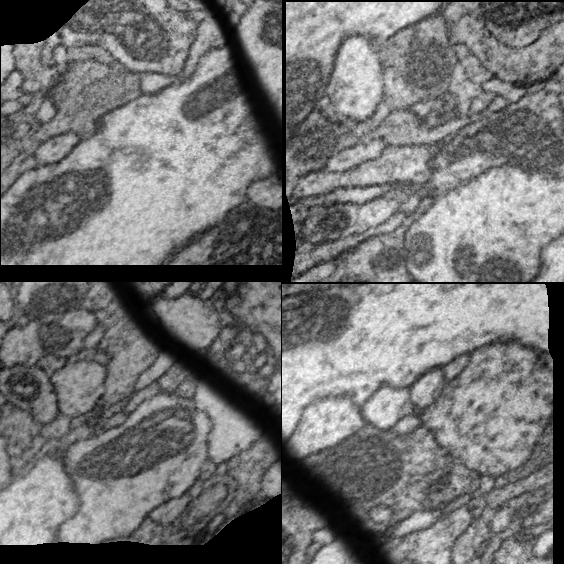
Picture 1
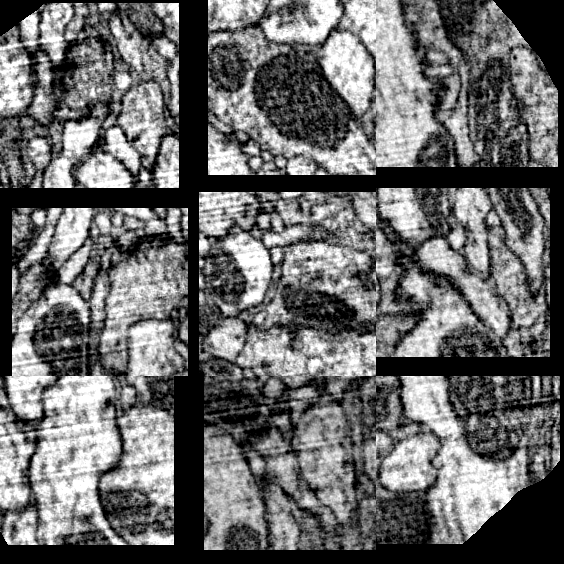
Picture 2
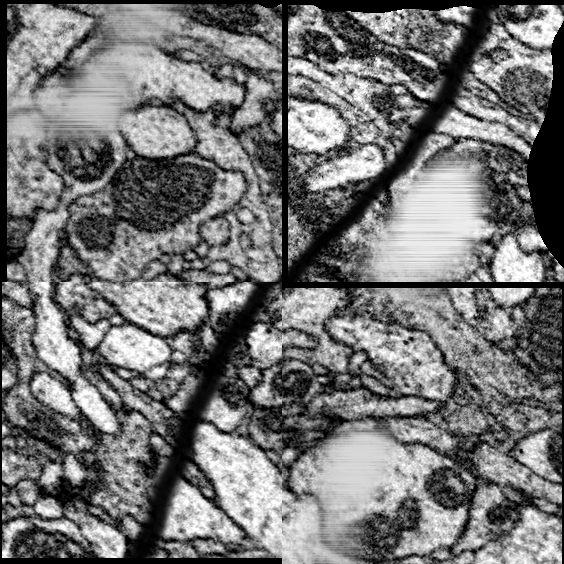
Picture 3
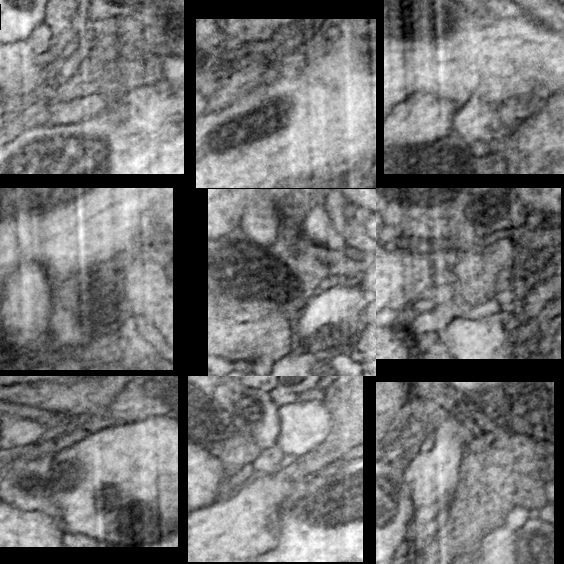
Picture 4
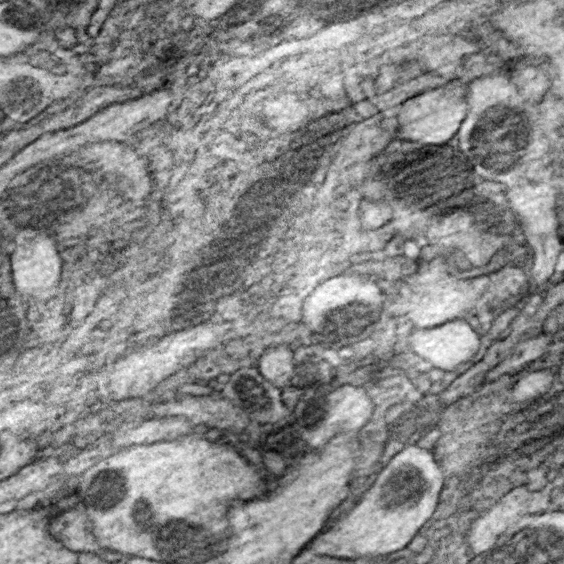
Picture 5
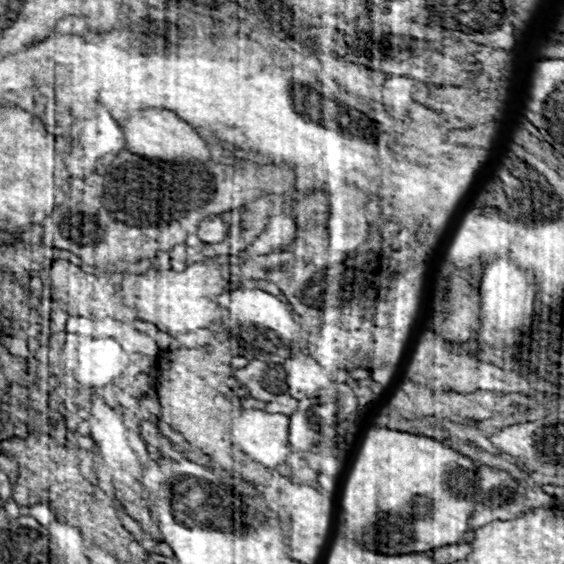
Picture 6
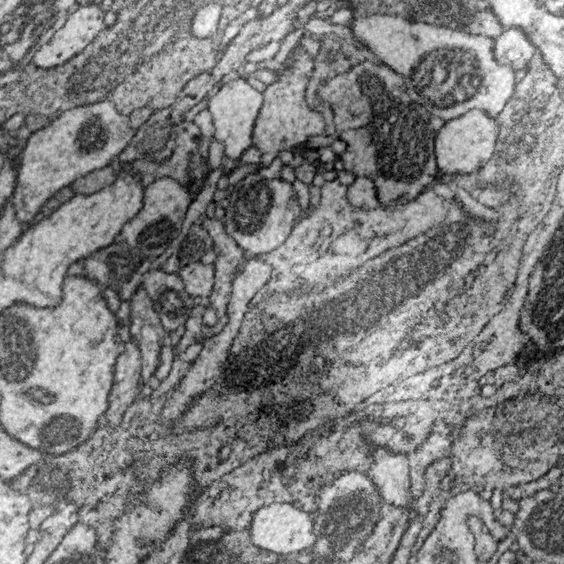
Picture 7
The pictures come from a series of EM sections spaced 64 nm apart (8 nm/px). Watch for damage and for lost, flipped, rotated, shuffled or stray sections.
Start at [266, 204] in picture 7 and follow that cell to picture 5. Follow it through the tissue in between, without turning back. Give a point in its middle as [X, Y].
[344, 310]

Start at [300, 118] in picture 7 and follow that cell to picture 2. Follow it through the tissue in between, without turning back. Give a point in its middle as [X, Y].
[212, 201]

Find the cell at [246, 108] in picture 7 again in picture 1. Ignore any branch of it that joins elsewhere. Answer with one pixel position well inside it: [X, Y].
[188, 322]

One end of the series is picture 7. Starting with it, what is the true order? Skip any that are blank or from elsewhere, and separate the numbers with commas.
7, 5, 3, 2, 6, 4, 1

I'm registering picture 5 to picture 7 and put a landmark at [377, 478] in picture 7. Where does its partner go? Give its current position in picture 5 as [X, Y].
[95, 169]

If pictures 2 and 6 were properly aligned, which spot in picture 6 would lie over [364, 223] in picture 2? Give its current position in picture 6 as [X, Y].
[291, 194]

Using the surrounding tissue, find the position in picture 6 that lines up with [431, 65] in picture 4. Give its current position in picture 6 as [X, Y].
[150, 84]

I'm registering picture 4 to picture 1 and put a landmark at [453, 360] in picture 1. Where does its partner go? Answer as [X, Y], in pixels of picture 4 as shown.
[533, 100]

